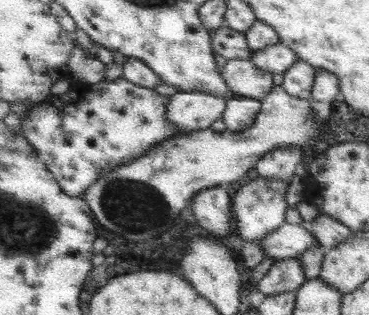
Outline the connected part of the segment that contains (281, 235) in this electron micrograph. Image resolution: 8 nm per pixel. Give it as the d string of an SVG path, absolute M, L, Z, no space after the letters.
M284 224L284 228L272 232L262 240L262 248L268 252L272 260L282 258L298 258L304 252L314 248L324 248L314 234L306 228L306 224Z

